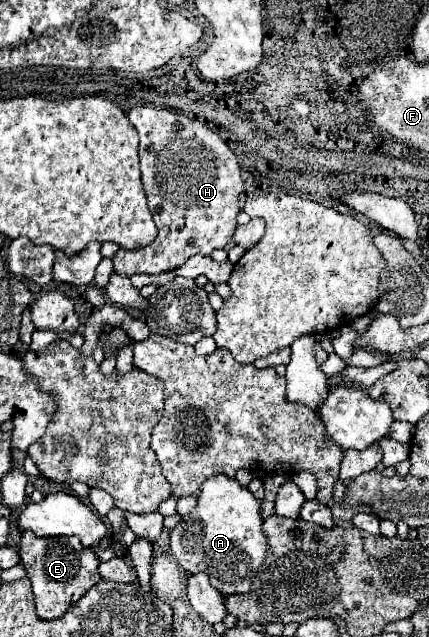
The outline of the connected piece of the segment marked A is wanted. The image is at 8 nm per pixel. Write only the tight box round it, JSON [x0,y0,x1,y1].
[169,473,269,595]

